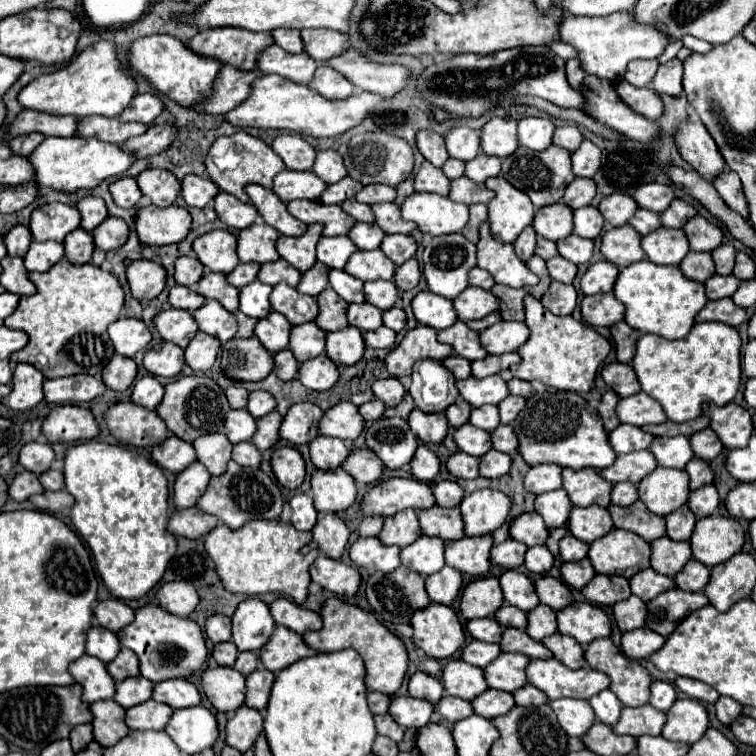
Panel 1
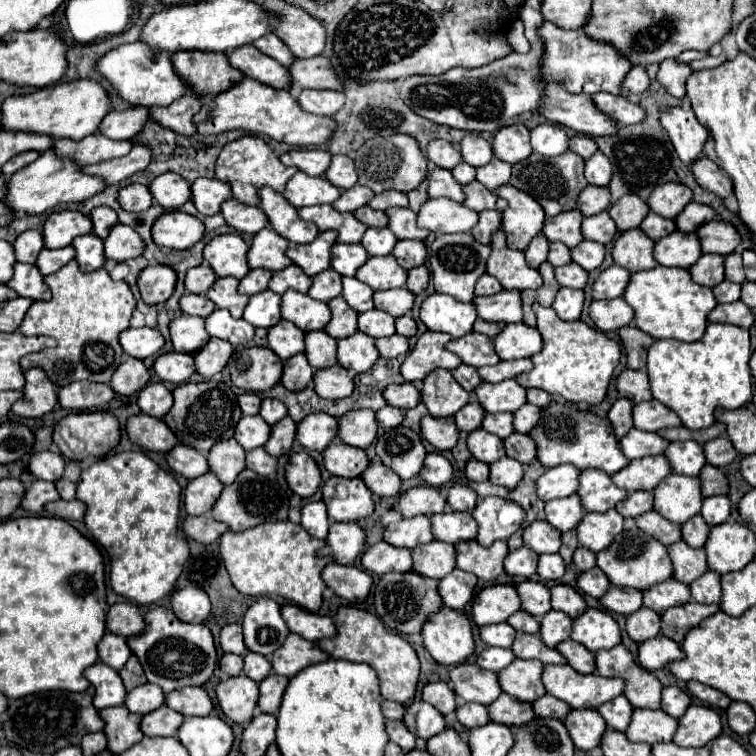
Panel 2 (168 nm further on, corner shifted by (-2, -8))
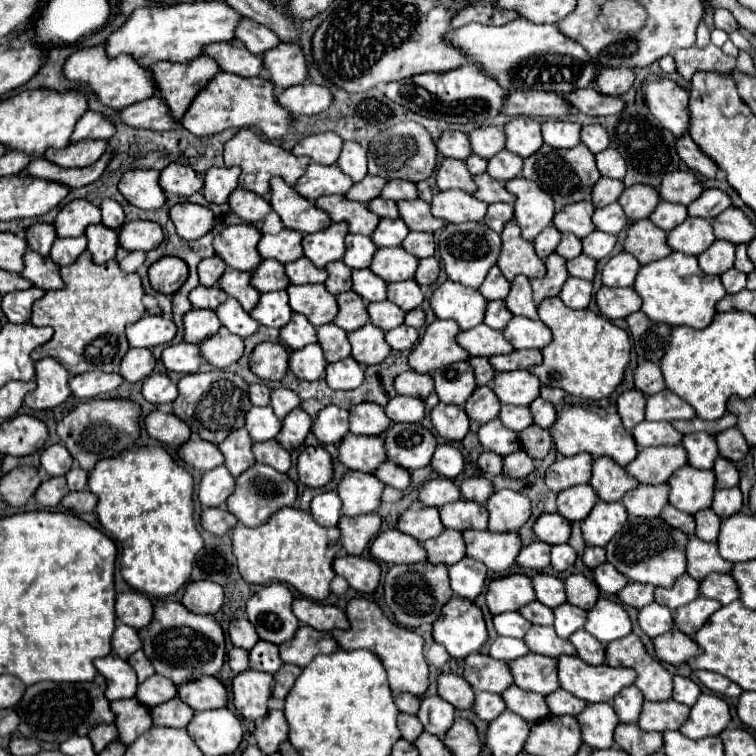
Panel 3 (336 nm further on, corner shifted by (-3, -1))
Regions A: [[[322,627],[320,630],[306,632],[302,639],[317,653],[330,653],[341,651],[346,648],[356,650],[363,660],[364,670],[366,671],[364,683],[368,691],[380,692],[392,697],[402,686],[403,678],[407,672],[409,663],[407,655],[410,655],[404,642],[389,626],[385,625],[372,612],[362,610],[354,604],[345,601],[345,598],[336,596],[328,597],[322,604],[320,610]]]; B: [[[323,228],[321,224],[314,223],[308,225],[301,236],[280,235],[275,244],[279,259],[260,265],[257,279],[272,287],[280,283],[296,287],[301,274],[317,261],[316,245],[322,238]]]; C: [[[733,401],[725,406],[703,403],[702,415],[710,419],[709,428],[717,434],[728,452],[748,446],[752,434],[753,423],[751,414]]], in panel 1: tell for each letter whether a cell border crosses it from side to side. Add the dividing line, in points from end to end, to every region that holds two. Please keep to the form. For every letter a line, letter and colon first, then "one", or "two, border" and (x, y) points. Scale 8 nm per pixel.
A: one
B: two, border (279, 257), (282, 257), (302, 272)
C: one

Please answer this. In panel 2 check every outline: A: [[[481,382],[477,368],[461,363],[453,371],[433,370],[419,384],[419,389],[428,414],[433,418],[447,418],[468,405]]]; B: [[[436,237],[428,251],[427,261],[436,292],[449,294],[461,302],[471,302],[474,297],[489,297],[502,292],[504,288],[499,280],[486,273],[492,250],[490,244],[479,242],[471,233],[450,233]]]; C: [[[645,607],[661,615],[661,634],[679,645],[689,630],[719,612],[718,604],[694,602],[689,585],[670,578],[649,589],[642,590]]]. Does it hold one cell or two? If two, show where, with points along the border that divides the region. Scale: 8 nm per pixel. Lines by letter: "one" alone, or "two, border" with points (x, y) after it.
A: two, border (452, 371), (452, 376), (472, 394)
B: two, border (485, 273), (473, 286), (475, 296)
C: two, border (691, 600), (679, 605), (672, 605), (660, 614)

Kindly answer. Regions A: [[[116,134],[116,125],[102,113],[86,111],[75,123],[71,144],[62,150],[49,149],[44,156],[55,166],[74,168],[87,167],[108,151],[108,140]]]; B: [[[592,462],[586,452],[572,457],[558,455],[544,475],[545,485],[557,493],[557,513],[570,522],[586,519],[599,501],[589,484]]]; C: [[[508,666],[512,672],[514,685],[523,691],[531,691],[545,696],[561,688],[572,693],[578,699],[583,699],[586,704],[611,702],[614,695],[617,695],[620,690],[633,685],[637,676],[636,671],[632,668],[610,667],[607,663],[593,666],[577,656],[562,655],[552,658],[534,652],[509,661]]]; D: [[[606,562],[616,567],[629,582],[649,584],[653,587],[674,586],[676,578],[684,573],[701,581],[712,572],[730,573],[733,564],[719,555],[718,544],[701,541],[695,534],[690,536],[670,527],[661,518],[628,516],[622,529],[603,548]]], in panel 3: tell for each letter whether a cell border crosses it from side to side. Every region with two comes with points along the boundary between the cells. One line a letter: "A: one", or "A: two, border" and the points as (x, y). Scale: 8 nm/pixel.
A: two, border (106, 140), (85, 137), (71, 142)
B: two, border (588, 484), (575, 484), (560, 490), (557, 494)
C: two, border (557, 658), (556, 676), (560, 687)
D: two, border (689, 536), (684, 550), (686, 572)

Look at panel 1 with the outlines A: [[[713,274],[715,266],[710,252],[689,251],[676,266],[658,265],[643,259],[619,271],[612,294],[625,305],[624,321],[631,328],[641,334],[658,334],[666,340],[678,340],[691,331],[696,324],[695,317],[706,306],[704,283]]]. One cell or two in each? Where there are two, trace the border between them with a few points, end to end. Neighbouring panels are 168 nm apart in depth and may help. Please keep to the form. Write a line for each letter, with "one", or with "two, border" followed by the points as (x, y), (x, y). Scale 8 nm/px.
A: two, border (678, 265), (687, 277), (703, 283)

